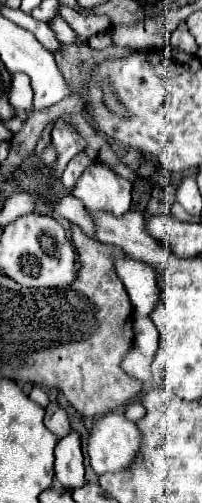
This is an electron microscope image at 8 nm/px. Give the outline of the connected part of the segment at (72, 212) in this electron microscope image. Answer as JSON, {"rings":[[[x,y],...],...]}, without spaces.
{"rings":[[[72,194],[60,198],[55,204],[58,212],[71,223],[81,227],[83,232],[93,240],[97,240],[96,227],[92,217],[86,212],[82,202]]]}

